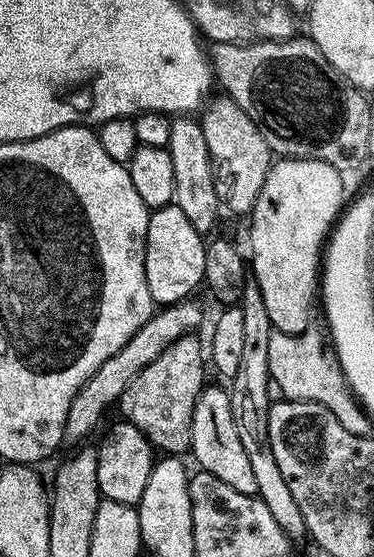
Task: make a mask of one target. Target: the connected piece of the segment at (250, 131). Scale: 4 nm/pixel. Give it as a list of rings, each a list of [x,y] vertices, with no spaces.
[[[214,96],[204,106],[199,117],[203,127],[203,140],[207,143],[209,157],[213,160],[215,191],[218,202],[224,208],[226,205],[233,213],[249,215],[252,214],[255,199],[259,197],[259,191],[267,179],[275,154],[267,139],[263,139],[259,127],[251,123],[251,115],[247,115],[247,111],[243,111],[243,107],[239,107],[239,103],[235,103],[229,96],[220,96]]]

